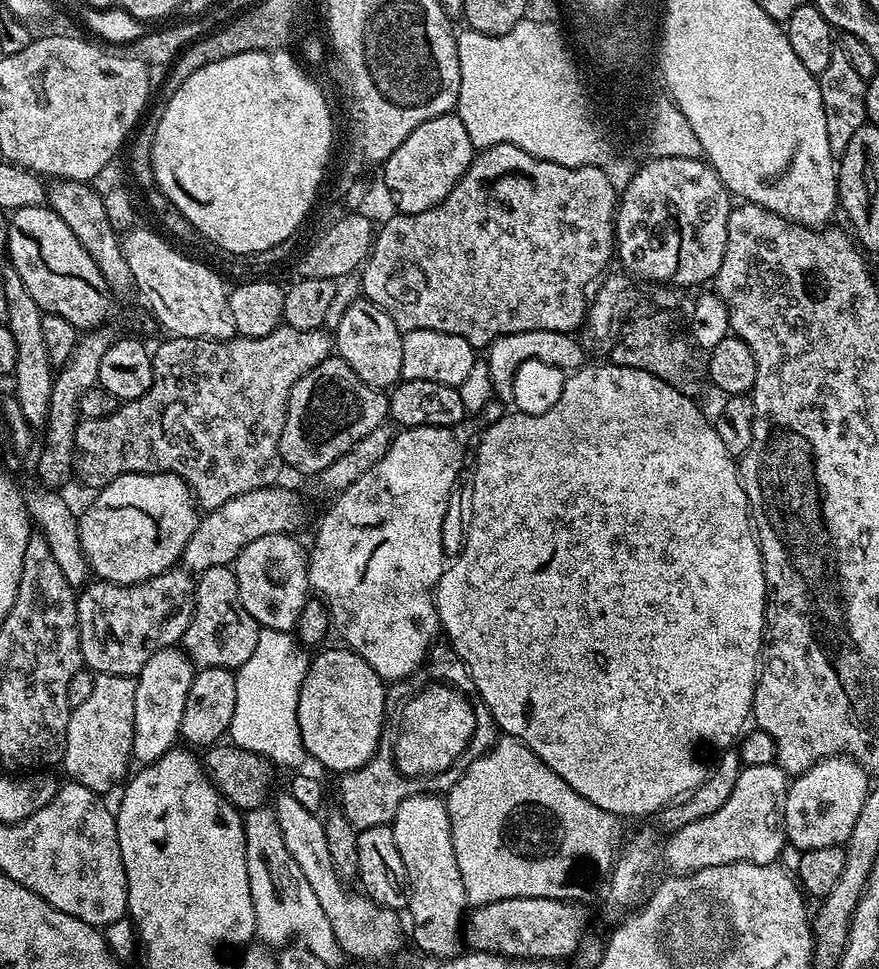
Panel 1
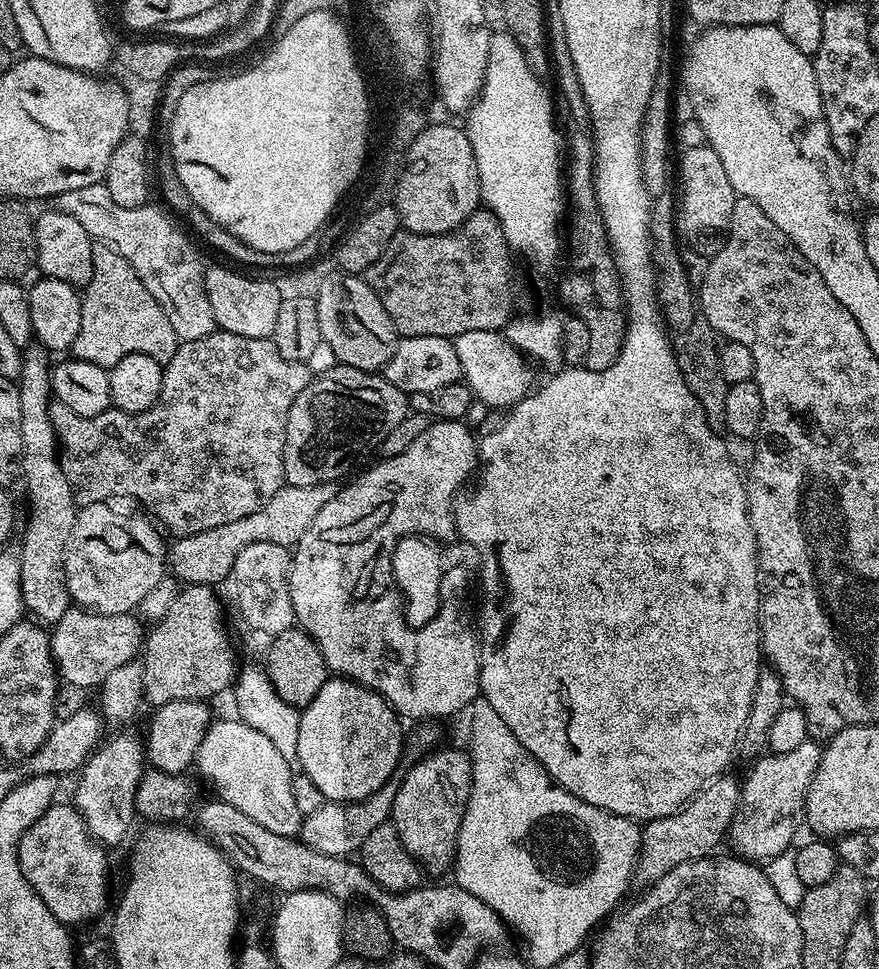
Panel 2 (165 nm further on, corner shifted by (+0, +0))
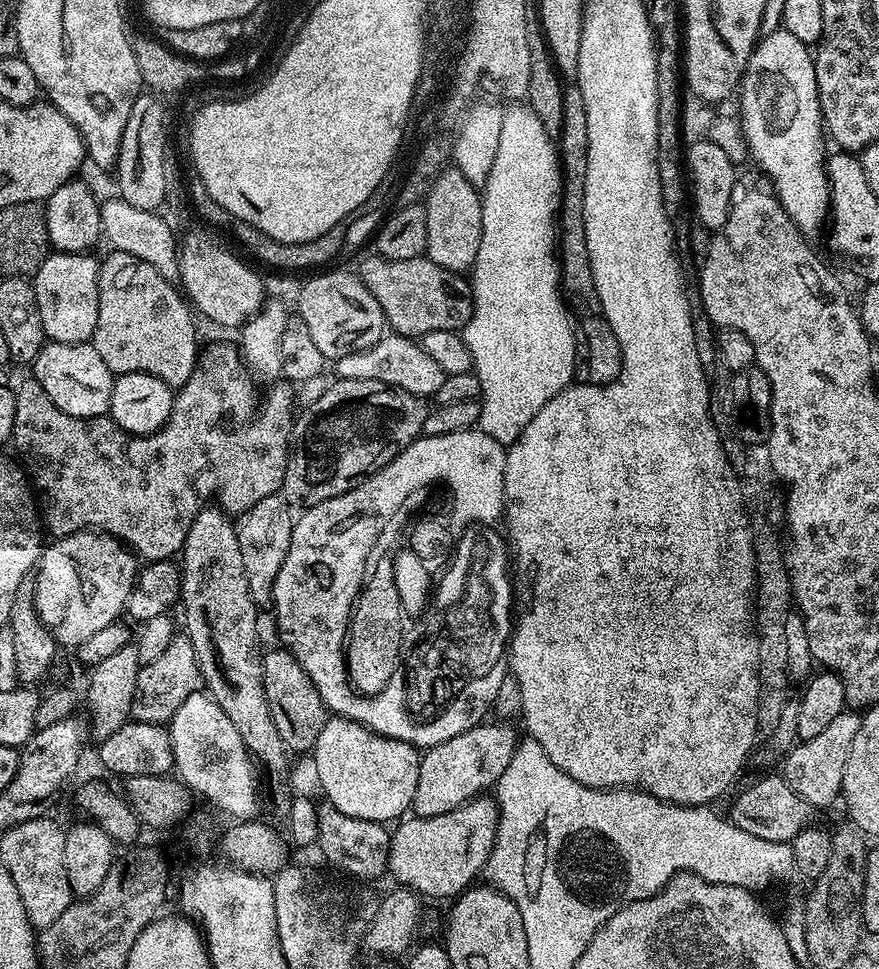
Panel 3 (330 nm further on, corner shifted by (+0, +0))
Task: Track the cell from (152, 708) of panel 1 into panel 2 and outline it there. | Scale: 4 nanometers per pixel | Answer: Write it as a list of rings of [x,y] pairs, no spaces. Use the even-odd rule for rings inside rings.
[[[124,732],[112,741],[101,743],[78,773],[74,806],[87,826],[88,835],[98,844],[110,848],[126,836],[136,820],[135,804],[138,782],[146,771],[146,748],[132,732]]]

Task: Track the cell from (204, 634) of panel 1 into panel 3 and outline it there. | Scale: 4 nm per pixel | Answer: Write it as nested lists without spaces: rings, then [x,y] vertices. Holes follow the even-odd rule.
[[[178,634],[156,661],[141,667],[131,719],[137,724],[167,725],[182,702],[203,688],[204,679],[200,673],[198,658],[194,654],[194,646],[188,641],[187,635]]]

